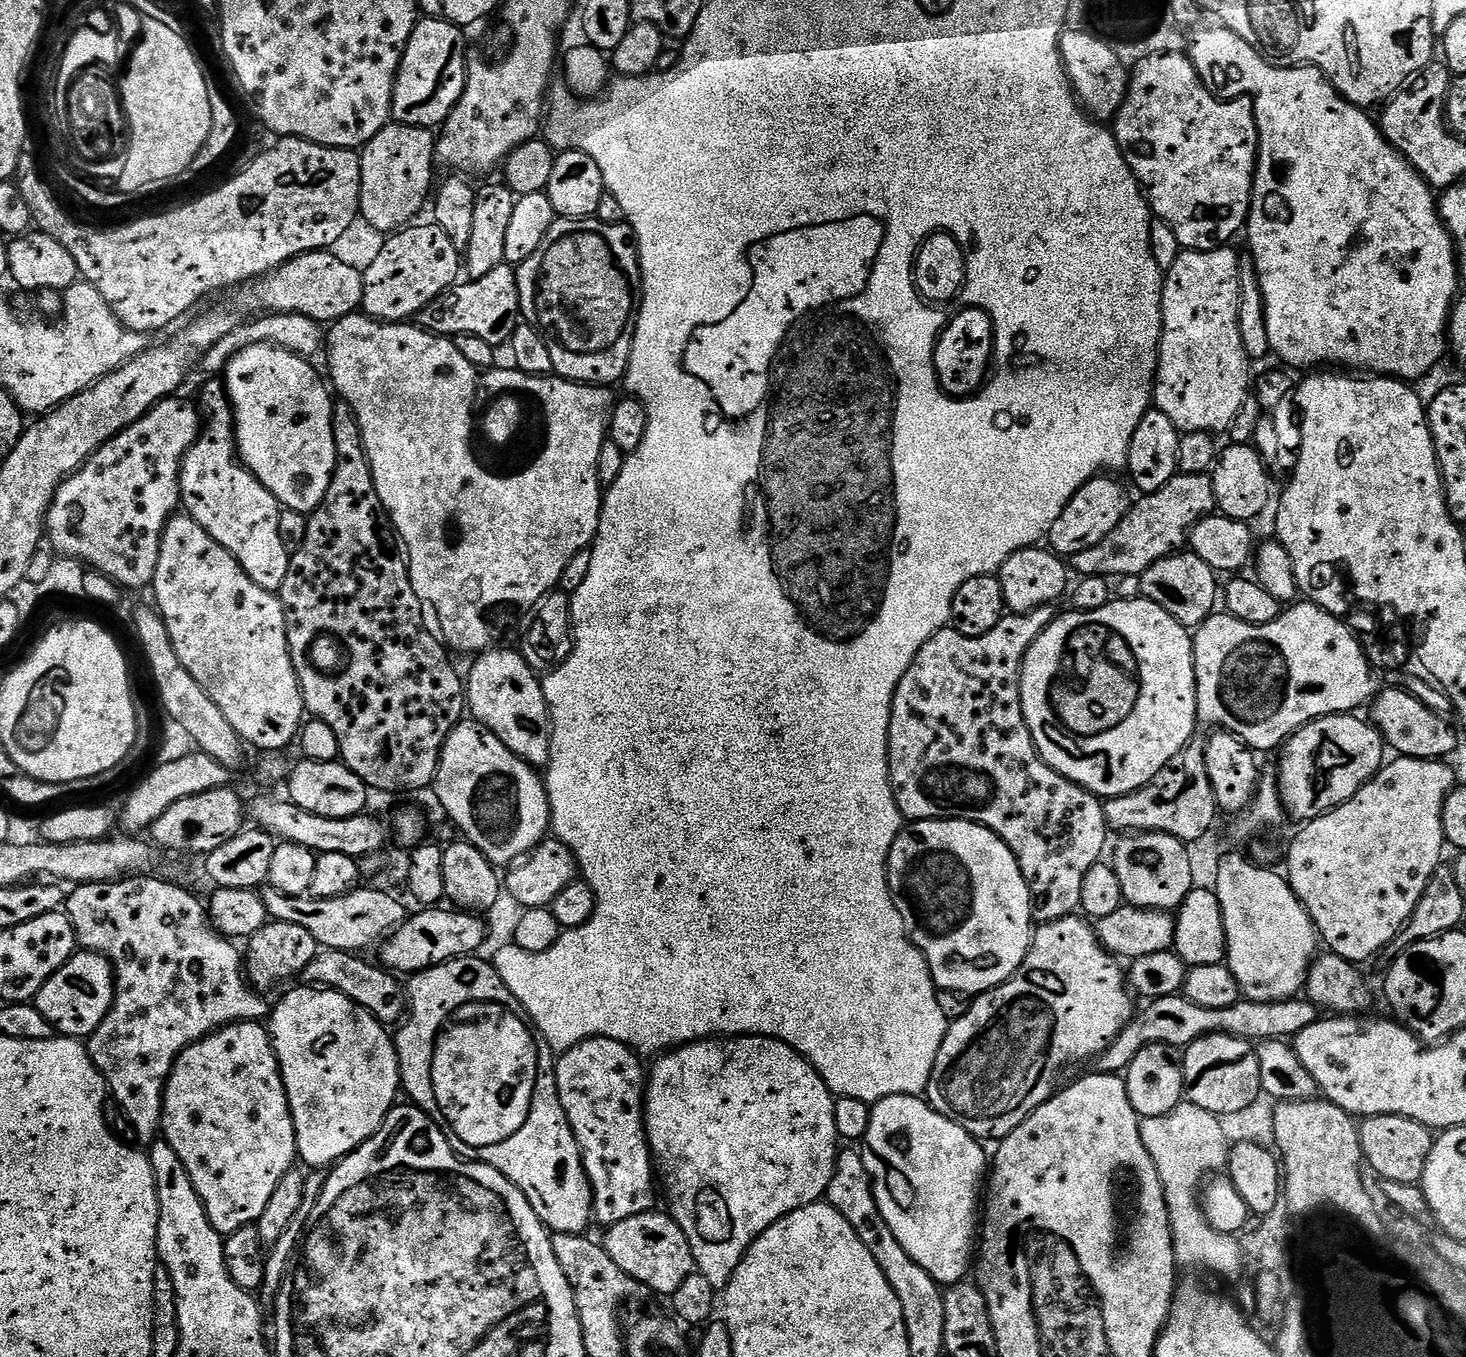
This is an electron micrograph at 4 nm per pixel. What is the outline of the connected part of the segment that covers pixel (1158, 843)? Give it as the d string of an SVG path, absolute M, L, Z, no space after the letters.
M1138 832L1128 834L1110 857L1112 869L1122 882L1122 894L1133 908L1151 908L1171 913L1179 909L1182 901L1194 886L1192 856L1185 841L1166 835L1165 832Z

